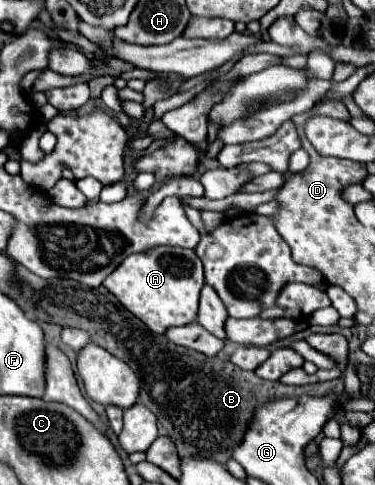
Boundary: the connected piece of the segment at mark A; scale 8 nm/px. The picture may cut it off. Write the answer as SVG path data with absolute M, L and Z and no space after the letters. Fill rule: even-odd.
M154 246L140 254L130 254L106 280L104 286L152 332L164 334L170 326L184 326L196 320L198 298L204 286L202 262L194 250Z

